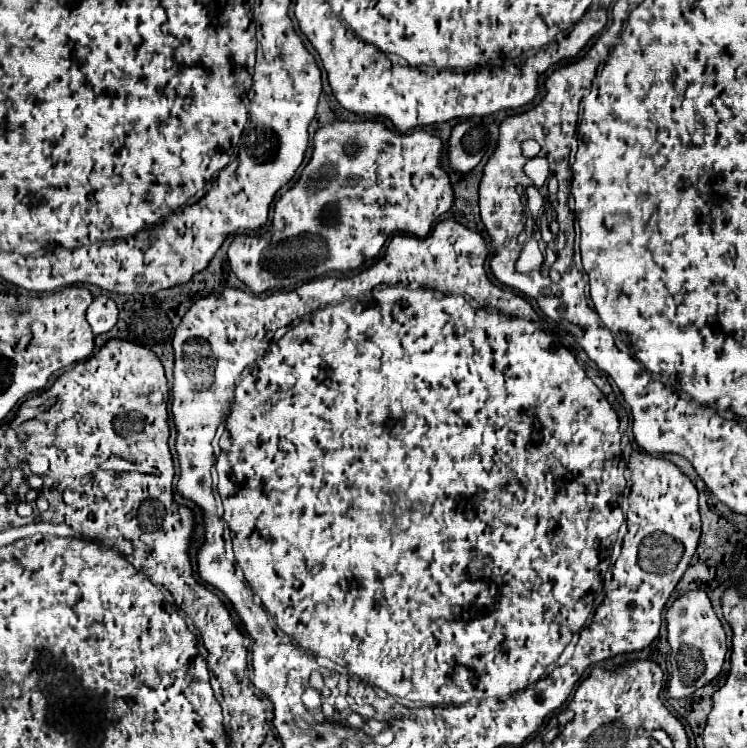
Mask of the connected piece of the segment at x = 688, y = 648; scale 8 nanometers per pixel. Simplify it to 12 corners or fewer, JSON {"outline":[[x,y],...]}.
{"outline":[[707,591],[667,611],[671,699],[719,675],[727,635]]}

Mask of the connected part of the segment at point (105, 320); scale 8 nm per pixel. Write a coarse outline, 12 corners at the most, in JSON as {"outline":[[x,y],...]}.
{"outline":[[107,295],[95,297],[87,321],[95,335],[117,323],[119,309]]}

